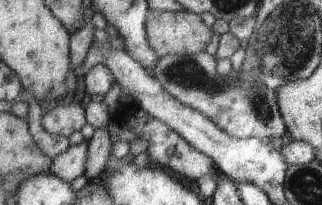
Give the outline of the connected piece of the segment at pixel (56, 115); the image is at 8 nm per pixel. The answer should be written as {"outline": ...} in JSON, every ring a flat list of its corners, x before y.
{"outline":[[65,101,49,110,43,118,42,128,50,134,66,136,70,138,74,132,82,130,86,126,86,110,79,104,71,104]]}

